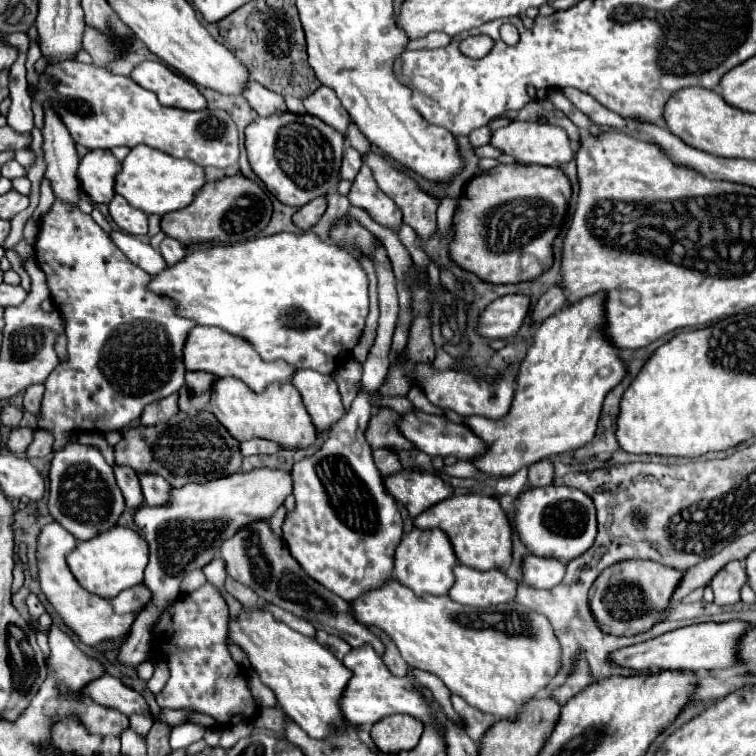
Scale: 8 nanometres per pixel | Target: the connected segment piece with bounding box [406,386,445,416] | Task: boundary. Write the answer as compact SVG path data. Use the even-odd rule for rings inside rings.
M412 386L406 397L407 396L409 401L412 403L414 407L416 407L416 409L422 410L427 414L445 416L444 411L441 408L433 405L428 400L428 398L426 398L426 395L422 392L422 390L418 386Z

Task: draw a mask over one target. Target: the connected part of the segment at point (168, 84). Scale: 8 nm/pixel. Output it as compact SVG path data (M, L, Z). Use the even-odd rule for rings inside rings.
M142 62L132 70L132 80L142 88L152 90L160 104L176 106L182 110L202 110L206 108L206 98L198 86L170 70L162 62Z

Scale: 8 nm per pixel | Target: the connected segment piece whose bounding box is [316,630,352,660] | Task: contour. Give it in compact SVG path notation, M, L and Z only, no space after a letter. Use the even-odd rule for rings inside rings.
M316 630L316 640L318 640L318 644L322 644L324 648L328 648L338 660L342 660L342 658L352 650L342 638L332 636L332 634L324 632L324 630Z

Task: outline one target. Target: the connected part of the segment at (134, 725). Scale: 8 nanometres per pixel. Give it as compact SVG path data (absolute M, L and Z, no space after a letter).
M146 712L146 714L130 714L128 720L130 720L130 728L132 728L142 740L146 740L146 734L150 732L150 728L152 728L152 724L154 724L154 714L152 714L152 712Z

